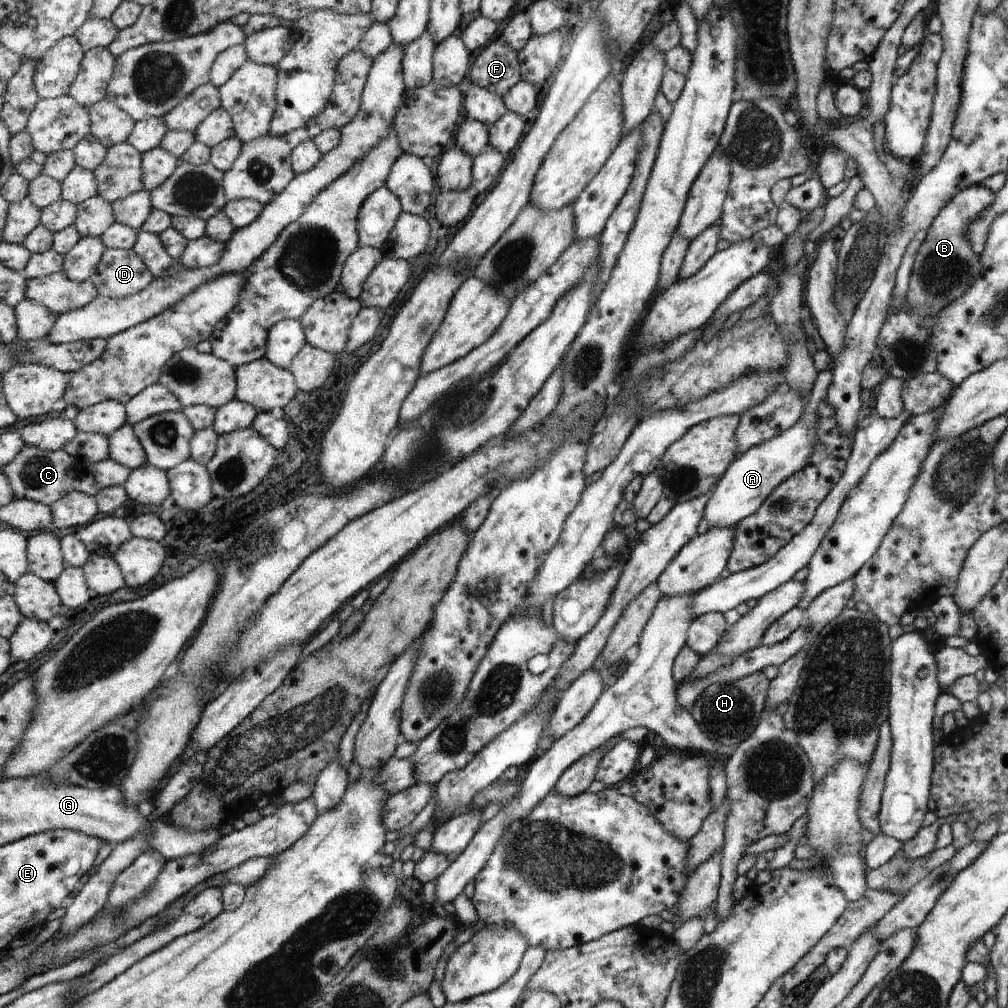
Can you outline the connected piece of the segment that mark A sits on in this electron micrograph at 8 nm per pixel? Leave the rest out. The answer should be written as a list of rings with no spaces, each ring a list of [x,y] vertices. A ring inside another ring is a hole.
[[[825,370],[817,374],[812,390],[810,390],[809,403],[801,420],[792,428],[782,431],[766,442],[743,452],[725,470],[724,476],[718,480],[711,492],[710,500],[704,511],[704,518],[710,528],[735,527],[746,517],[757,512],[765,502],[765,498],[781,484],[782,481],[797,473],[808,465],[813,454],[813,444],[816,442],[815,424],[817,423],[817,406],[826,400],[829,386],[833,382],[833,371]]]

